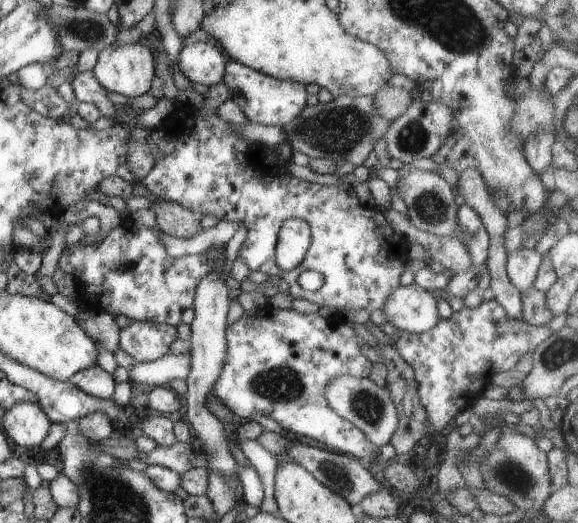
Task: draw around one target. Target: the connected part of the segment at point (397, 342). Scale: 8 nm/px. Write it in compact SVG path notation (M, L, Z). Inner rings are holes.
M493 299L483 300L474 309L465 305L462 310L455 311L450 319L440 319L432 329L424 333L399 331L398 334L392 335L390 346L392 345L396 353L414 369L414 379L418 383L418 399L420 405L425 407L428 423L432 427L427 439L434 434L447 432L452 427L452 419L462 409L472 407L483 396L495 373L510 371L524 355L528 355L530 351L533 352L551 332L548 325L534 326L527 324L524 320L518 321L508 317L504 308Z

